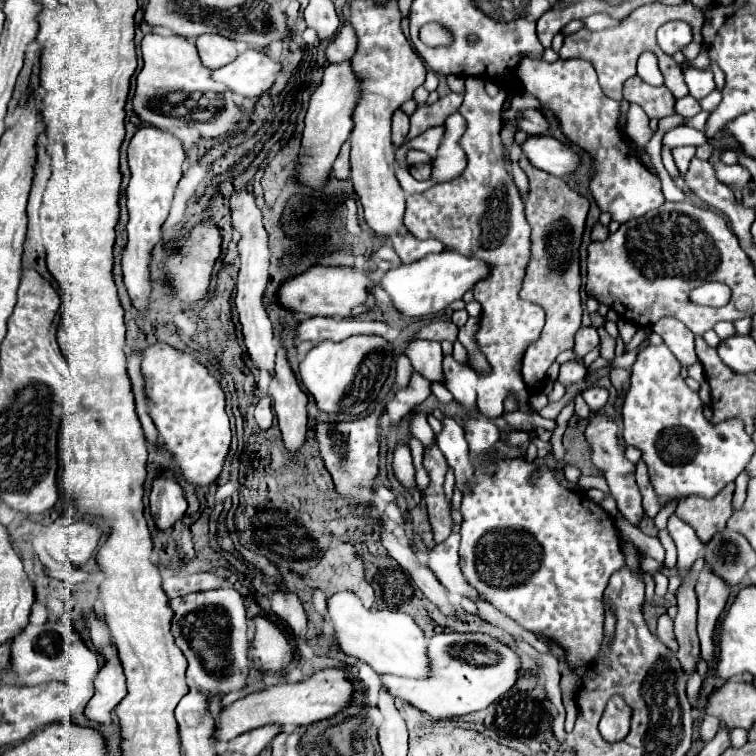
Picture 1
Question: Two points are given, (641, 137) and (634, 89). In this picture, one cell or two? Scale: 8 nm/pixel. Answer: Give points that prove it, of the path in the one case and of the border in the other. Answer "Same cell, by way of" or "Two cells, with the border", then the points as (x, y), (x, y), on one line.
Two cells, with the border (630, 103), (639, 104), (639, 106), (643, 108), (645, 114), (648, 116), (649, 119)

